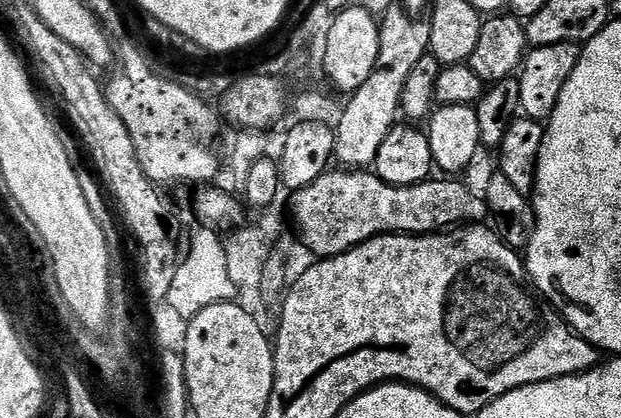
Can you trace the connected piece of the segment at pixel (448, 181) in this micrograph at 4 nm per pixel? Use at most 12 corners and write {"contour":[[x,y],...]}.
{"contour":[[329,169],[295,192],[300,242],[333,259],[377,235],[476,225],[456,177],[395,187]]}

